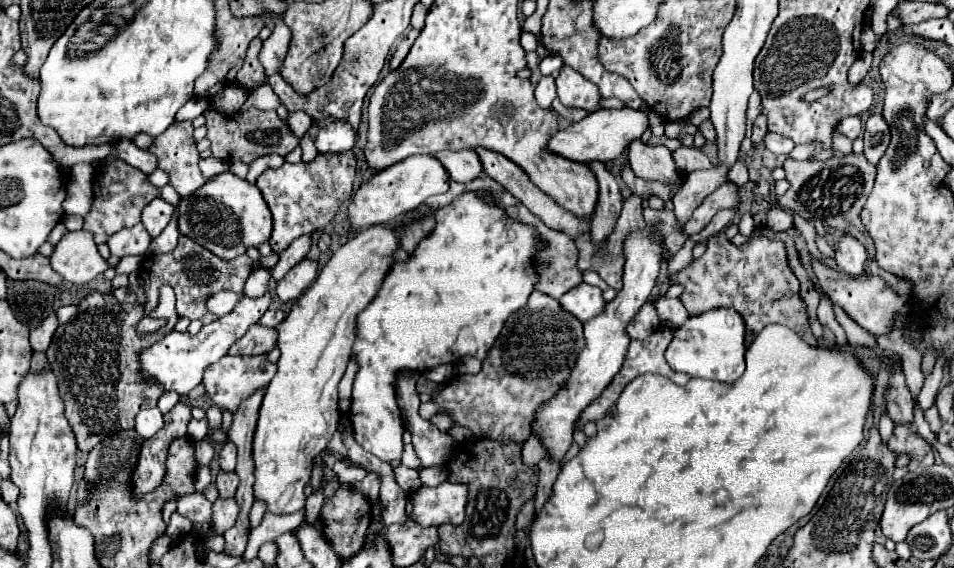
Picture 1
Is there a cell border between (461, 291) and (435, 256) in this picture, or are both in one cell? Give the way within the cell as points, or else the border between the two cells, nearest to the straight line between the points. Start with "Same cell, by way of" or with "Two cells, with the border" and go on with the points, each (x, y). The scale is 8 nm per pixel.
Same cell, by way of (458, 263)

